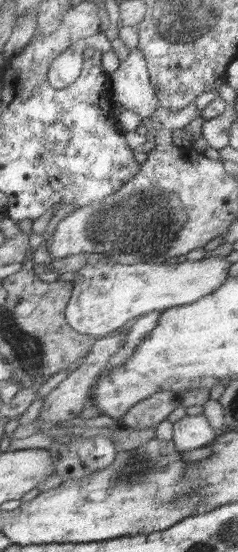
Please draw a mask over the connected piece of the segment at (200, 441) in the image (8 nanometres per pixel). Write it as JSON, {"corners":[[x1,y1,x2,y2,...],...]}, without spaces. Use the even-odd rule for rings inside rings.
{"corners":[[185,416,182,420,173,423,173,439,176,449,180,452,211,446,222,434,221,430,212,428,206,416]]}

